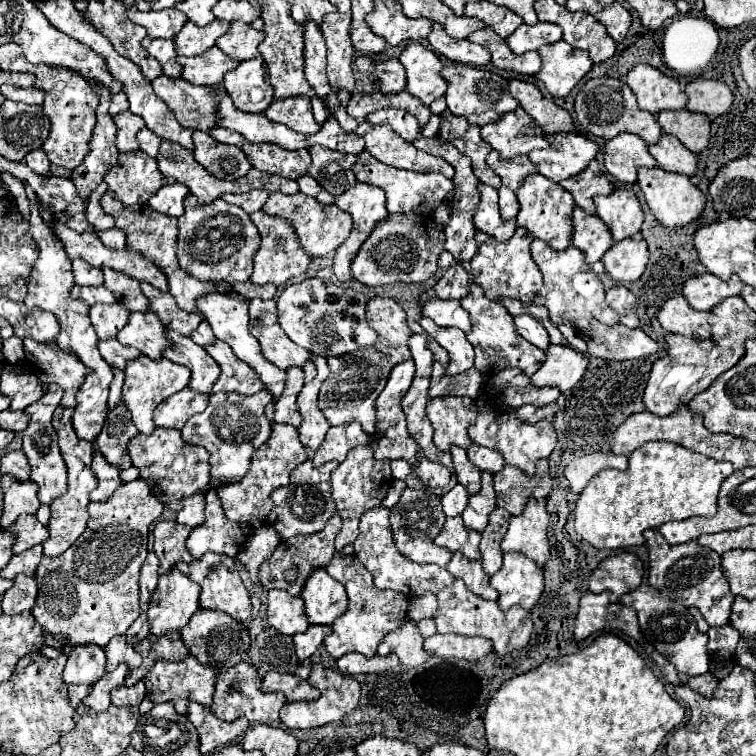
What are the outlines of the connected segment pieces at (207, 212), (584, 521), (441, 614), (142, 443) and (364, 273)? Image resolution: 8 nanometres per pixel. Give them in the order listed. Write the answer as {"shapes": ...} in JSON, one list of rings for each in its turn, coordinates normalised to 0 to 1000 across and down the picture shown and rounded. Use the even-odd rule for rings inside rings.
{"shapes":[[[[258,258],[245,261],[245,282],[237,287],[237,316],[234,316],[234,343],[239,356],[266,372],[327,372],[335,356],[337,332],[345,324],[343,306],[337,303],[329,284],[284,263],[282,269],[261,269]]],[[[880,583],[853,586],[832,602],[832,618],[827,623],[798,620],[769,649],[761,671],[761,702],[790,726],[819,726],[819,724],[848,721],[853,716],[851,713],[853,700],[869,700],[882,689],[903,689],[917,681],[943,684],[948,673],[951,644],[967,626],[970,615],[962,610],[935,607],[893,586],[880,586]]],[[[602,766],[602,771],[591,779],[586,779],[581,787],[581,806],[575,811],[575,824],[578,824],[578,837],[602,837],[602,840],[620,840],[620,843],[642,843],[652,851],[655,864],[668,866],[681,858],[689,858],[700,851],[702,835],[705,835],[705,821],[702,811],[687,800],[676,803],[673,808],[663,808],[657,795],[644,795],[626,782],[615,776],[612,769]]],[[[208,565],[200,575],[181,575],[171,583],[168,597],[176,615],[187,623],[187,634],[194,636],[200,652],[226,676],[239,673],[239,657],[255,655],[263,647],[271,647],[276,639],[276,599],[269,591],[247,589],[239,581],[234,567]]],[[[525,282],[512,284],[507,292],[496,298],[485,319],[478,324],[475,335],[464,348],[467,369],[480,377],[501,380],[512,374],[560,374],[578,358],[581,335],[589,329],[586,306],[575,298],[573,287],[567,284],[549,284],[549,282]]]]}

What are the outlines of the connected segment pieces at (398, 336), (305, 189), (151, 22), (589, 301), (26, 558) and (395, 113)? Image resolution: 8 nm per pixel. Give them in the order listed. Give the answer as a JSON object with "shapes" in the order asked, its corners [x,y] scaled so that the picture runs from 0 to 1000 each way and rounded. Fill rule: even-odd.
{"shapes":[[[[496,393],[485,401],[485,427],[499,440],[496,456],[480,459],[459,472],[433,472],[438,493],[430,501],[427,515],[422,517],[422,541],[430,546],[438,562],[475,557],[480,562],[480,570],[485,575],[493,575],[499,570],[496,528],[507,517],[517,488],[544,472],[538,451],[546,438],[538,433],[536,411],[520,396],[512,393]]],[[[401,231],[401,234],[396,234],[396,237],[393,237],[393,242],[396,242],[396,253],[398,253],[398,255],[403,255],[403,258],[419,261],[419,255],[425,253],[422,242],[419,242],[411,231]]],[[[179,9],[171,12],[171,25],[179,33],[192,36],[194,38],[194,49],[200,49],[200,52],[205,52],[205,49],[229,52],[231,44],[237,44],[237,38],[247,28],[247,22],[242,22],[242,17],[237,17],[234,12],[213,12],[213,15],[187,17]]],[[[705,316],[702,337],[705,337],[705,345],[710,348],[713,358],[718,361],[718,380],[705,401],[721,403],[726,409],[726,422],[734,430],[753,430],[753,433],[761,433],[763,438],[769,438],[784,422],[790,422],[800,430],[819,427],[816,414],[800,401],[800,382],[798,382],[792,366],[774,348],[774,340],[771,340],[771,335],[766,335],[766,329],[750,327],[745,332],[734,332],[734,329],[724,327],[718,319]]],[[[46,721],[38,729],[33,729],[30,734],[17,734],[15,742],[9,745],[9,750],[1,755],[1,761],[7,766],[20,766],[20,761],[25,761],[25,758],[33,758],[33,761],[44,763],[54,737],[57,737],[57,724]]],[[[507,144],[507,147],[496,147],[496,149],[491,149],[491,155],[485,155],[485,160],[488,163],[496,163],[496,165],[501,165],[501,163],[517,165],[520,173],[525,179],[530,179],[541,189],[546,189],[554,181],[554,176],[557,176],[554,160],[544,149],[538,149],[533,144]]]]}

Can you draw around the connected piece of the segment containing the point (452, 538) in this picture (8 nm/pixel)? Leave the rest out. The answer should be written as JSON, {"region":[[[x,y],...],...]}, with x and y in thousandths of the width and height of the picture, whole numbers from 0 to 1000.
{"region":[[[610,684],[591,687],[583,705],[575,710],[575,721],[591,724],[594,729],[610,729],[620,739],[636,739],[634,716],[636,716],[636,705],[618,700]]]}

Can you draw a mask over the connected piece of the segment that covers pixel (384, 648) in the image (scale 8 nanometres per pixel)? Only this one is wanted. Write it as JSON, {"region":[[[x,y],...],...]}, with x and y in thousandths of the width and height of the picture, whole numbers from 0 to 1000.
{"region":[[[538,821],[528,832],[512,837],[507,848],[501,851],[501,866],[515,866],[522,864],[536,882],[554,882],[560,880],[570,864],[560,858],[560,843],[552,832],[552,824]]]}

